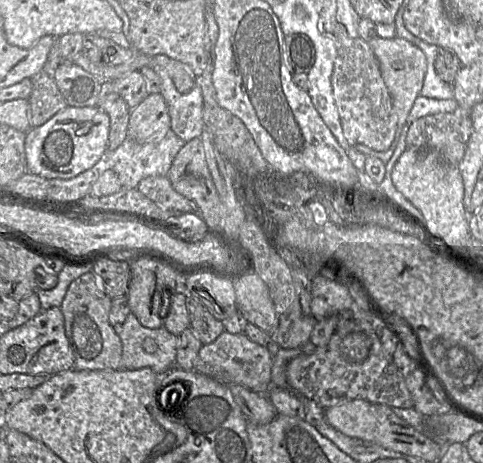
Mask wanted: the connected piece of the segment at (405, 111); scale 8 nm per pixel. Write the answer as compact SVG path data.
M378 36L368 42L375 54L383 80L392 97L393 109L397 118L397 126L406 125L408 115L423 87L427 72L427 59L424 52L409 41L395 36L392 39L384 39Z

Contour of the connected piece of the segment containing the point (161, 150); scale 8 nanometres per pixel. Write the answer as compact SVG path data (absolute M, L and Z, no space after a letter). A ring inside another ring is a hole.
M169 130L158 143L139 144L134 139L126 137L114 151L106 150L95 166L99 166L99 174L101 170L112 169L115 171L122 188L137 188L140 181L146 177L167 176L175 156L184 144L185 142L172 130Z

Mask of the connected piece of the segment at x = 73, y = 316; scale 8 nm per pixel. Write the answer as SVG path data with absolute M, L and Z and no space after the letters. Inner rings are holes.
M93 269L74 280L62 301L65 333L74 354L76 370L119 370L122 342L109 323L112 299L105 293L103 280Z

